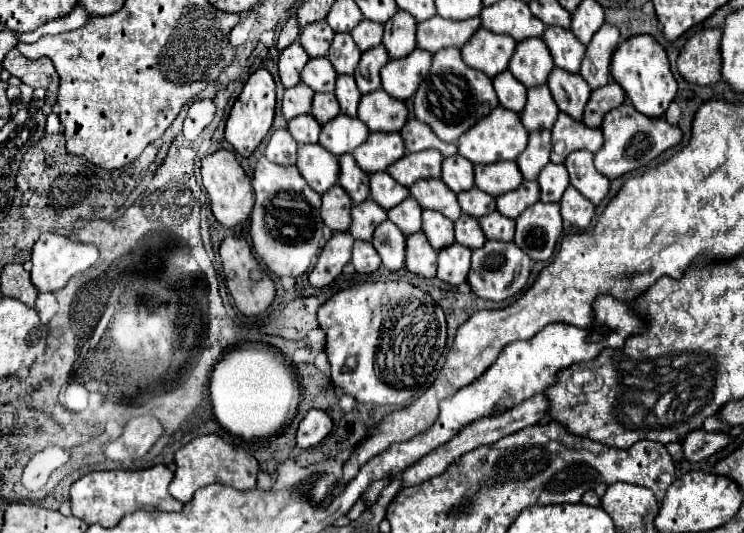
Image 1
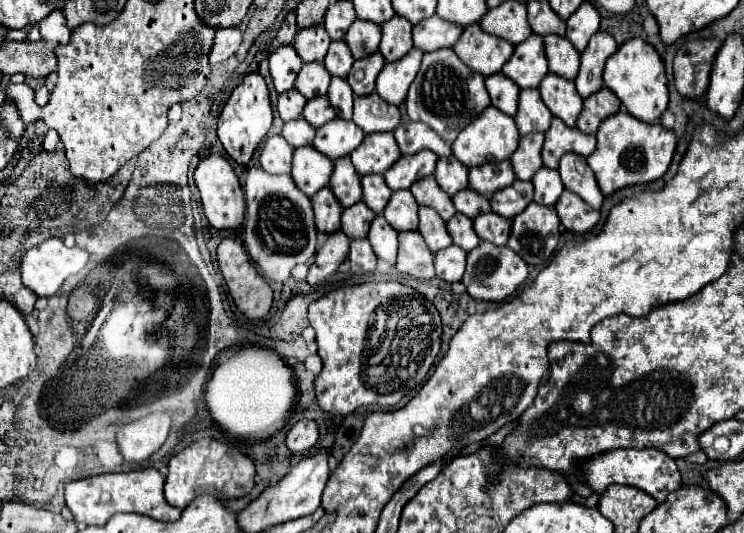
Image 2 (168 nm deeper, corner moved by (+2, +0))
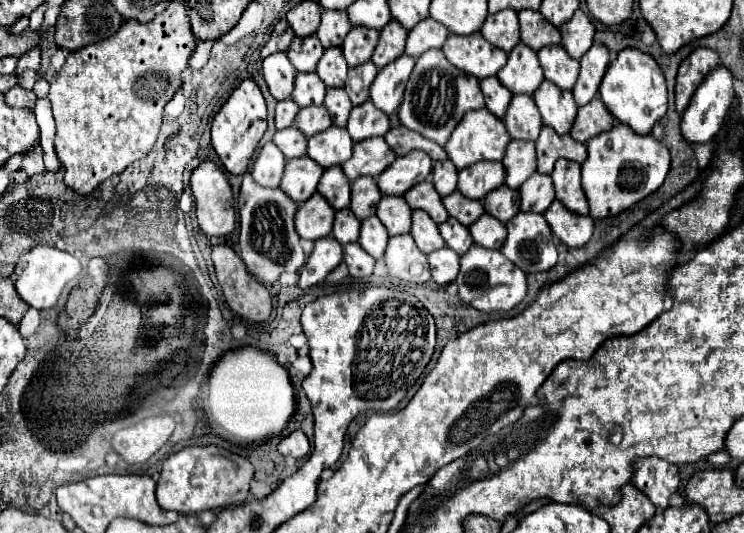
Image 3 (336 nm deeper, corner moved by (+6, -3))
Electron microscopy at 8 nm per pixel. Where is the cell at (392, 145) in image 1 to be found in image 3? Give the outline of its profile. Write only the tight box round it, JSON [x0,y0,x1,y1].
[342,137,396,181]

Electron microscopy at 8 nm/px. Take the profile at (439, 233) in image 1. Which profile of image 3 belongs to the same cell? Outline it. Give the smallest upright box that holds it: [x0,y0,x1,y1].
[410,211,444,255]

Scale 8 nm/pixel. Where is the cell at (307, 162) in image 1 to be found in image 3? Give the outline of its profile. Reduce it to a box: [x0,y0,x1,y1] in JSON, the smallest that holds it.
[280,157,324,205]

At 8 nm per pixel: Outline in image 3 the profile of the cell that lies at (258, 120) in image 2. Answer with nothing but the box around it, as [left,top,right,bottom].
[212,79,266,175]

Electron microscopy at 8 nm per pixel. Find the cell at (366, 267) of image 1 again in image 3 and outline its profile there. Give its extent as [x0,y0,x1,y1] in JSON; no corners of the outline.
[344,243,376,279]

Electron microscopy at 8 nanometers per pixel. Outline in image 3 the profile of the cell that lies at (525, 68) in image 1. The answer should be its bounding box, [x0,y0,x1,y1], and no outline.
[498,43,544,95]

